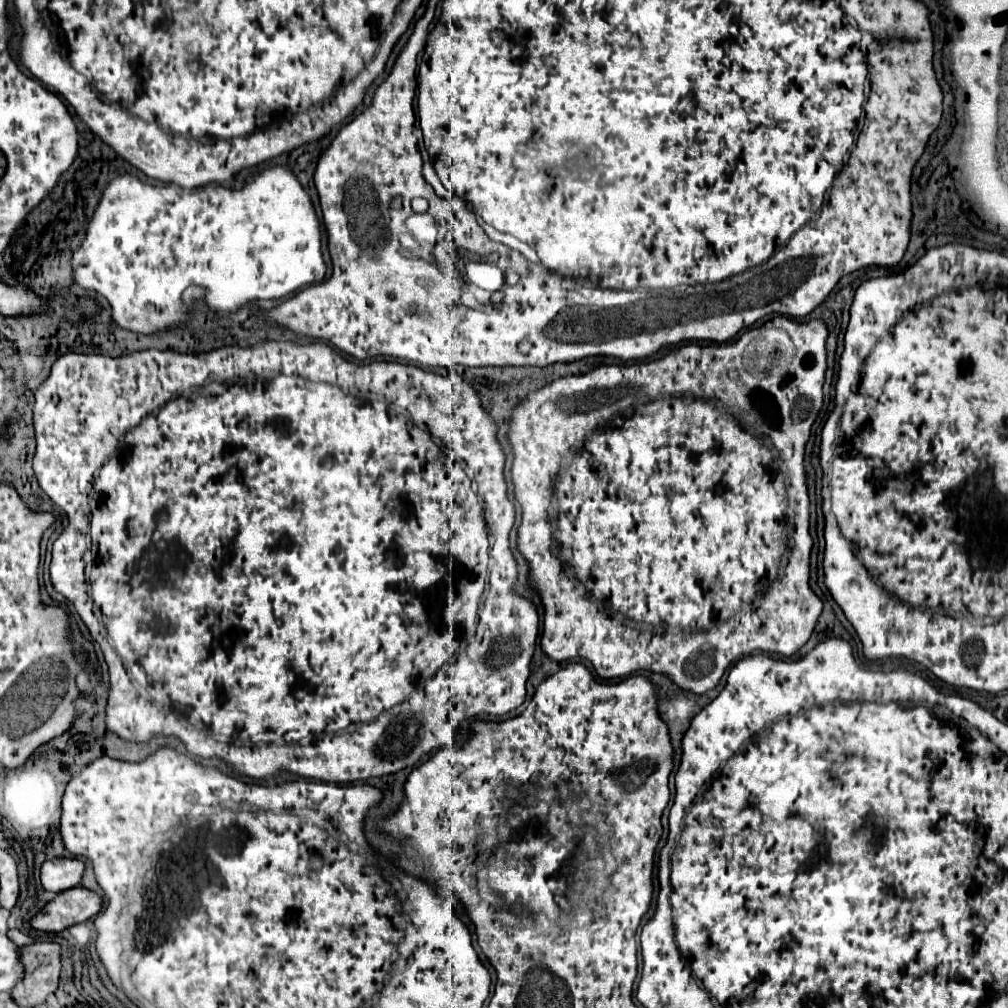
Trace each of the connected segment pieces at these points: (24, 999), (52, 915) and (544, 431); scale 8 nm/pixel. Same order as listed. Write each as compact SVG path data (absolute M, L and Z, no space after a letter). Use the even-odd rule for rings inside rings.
M33 943L23 947L25 977L15 985L13 999L25 1007L45 1003L45 997L57 991L61 973L61 947L57 943Z
M73 887L59 893L51 903L47 903L45 909L31 919L31 925L39 931L59 933L77 923L93 919L101 909L101 895L85 887Z
M775 315L773 319L765 321L761 327L743 333L735 343L723 343L723 345L711 345L711 347L689 343L657 361L631 365L631 367L603 365L585 375L569 375L569 377L557 379L549 387L531 393L519 407L515 407L509 439L515 453L515 461L511 467L513 483L515 483L515 499L523 507L523 521L519 527L519 551L531 565L531 585L541 593L541 601L545 605L541 649L551 659L565 661L579 655L593 663L601 679L615 679L635 671L665 673L679 687L701 695L705 691L711 691L723 677L725 669L733 661L745 655L751 655L751 653L793 655L807 643L809 635L815 629L817 617L821 615L823 605L809 587L809 553L813 547L813 539L809 532L809 515L807 515L809 499L807 499L807 485L805 485L803 455L805 455L805 443L809 441L809 435L811 435L811 425L817 419L817 413L823 405L821 387L825 381L825 369L827 369L827 355L825 355L827 335L829 333L823 321L795 323L783 315ZM751 415L763 417L763 421L759 421L759 427L755 427L755 421L751 421ZM555 493L559 497L559 505L557 505L557 517L553 519L555 523L551 525L547 515ZM783 553L787 553L785 573L779 571L779 561Z

